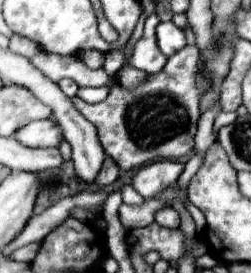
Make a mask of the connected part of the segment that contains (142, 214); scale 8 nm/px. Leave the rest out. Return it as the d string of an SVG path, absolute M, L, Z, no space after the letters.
M145 199L141 205L127 205L122 203L119 207L119 217L127 229L147 227L155 221L155 213L167 205L161 199Z

